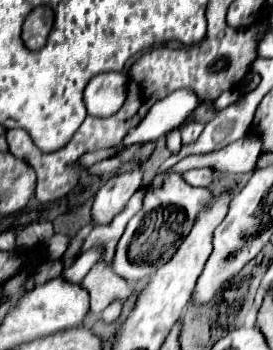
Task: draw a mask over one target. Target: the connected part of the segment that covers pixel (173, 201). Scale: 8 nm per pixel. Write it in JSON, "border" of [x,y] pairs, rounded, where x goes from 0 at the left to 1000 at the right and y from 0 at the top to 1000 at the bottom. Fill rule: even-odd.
{"border":[[[619,497],[597,509],[597,526],[538,543],[524,566],[516,600],[473,629],[421,720],[414,743],[414,777],[473,806],[502,806],[516,794],[546,794],[575,777],[582,760],[597,760],[612,743],[626,743],[634,720],[648,720],[656,697],[700,657],[700,640],[758,583],[773,583],[780,560],[758,537],[714,537],[670,514],[663,497]]]}

